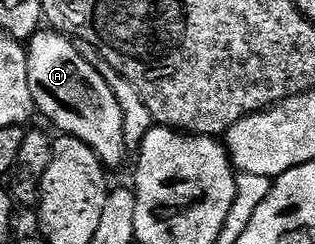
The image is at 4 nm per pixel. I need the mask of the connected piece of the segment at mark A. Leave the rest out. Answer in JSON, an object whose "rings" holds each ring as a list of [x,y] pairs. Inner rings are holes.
{"rings":[[[39,31],[34,35],[34,37],[29,38],[27,42],[27,52],[29,54],[29,62],[27,63],[27,75],[29,76],[29,82],[31,83],[31,95],[33,96],[33,108],[38,114],[42,113],[55,128],[61,129],[60,131],[64,136],[74,137],[79,139],[83,143],[87,143],[87,147],[91,147],[91,151],[95,151],[95,155],[101,164],[106,167],[112,167],[112,165],[117,165],[125,157],[125,152],[127,152],[127,146],[125,144],[125,132],[123,131],[123,111],[119,107],[119,103],[115,99],[115,95],[111,91],[111,87],[107,82],[105,82],[105,76],[99,72],[96,67],[89,62],[86,57],[79,55],[76,44],[64,32],[61,31]]]}

